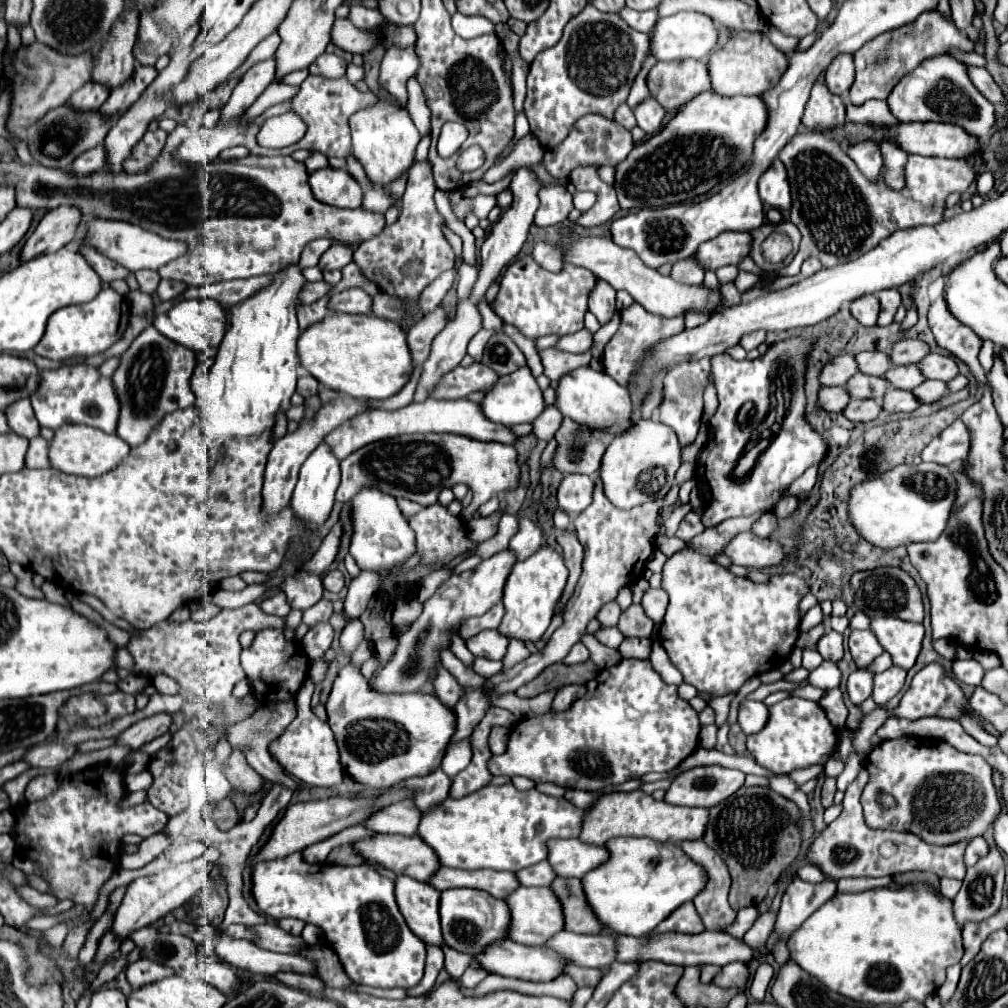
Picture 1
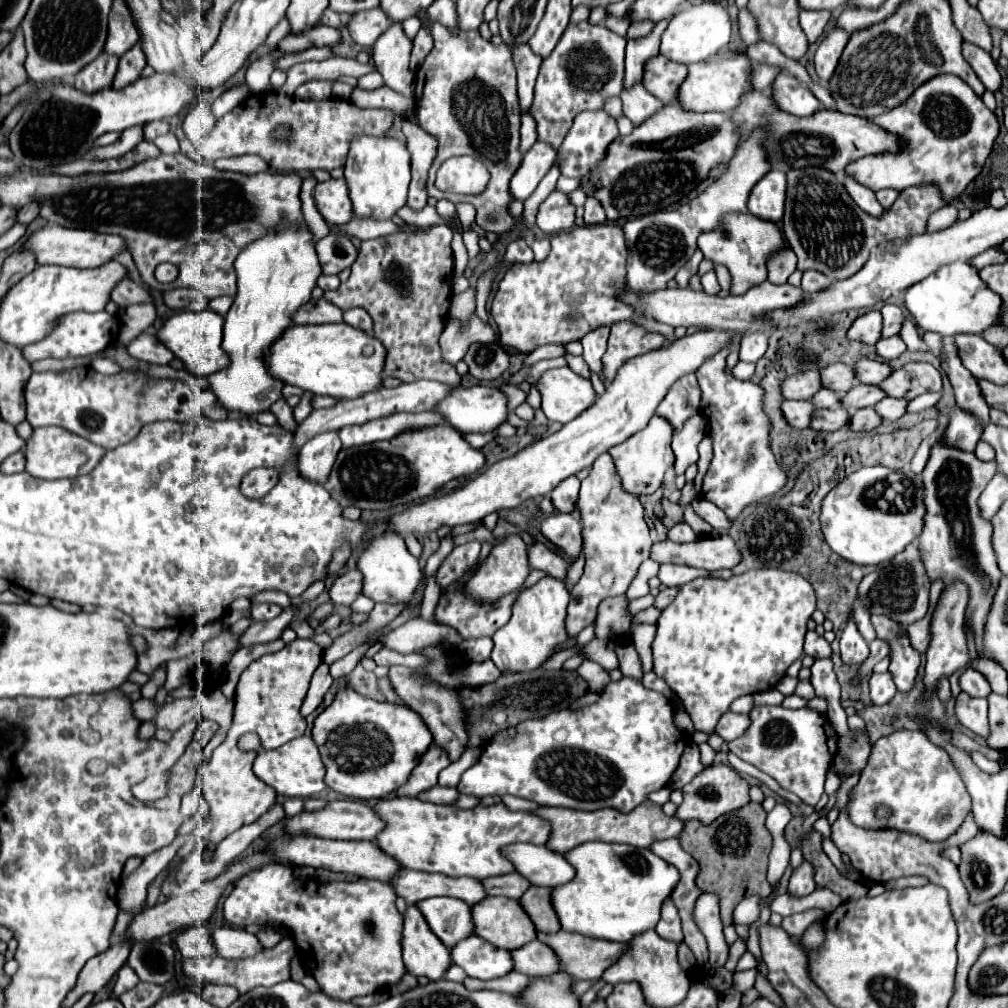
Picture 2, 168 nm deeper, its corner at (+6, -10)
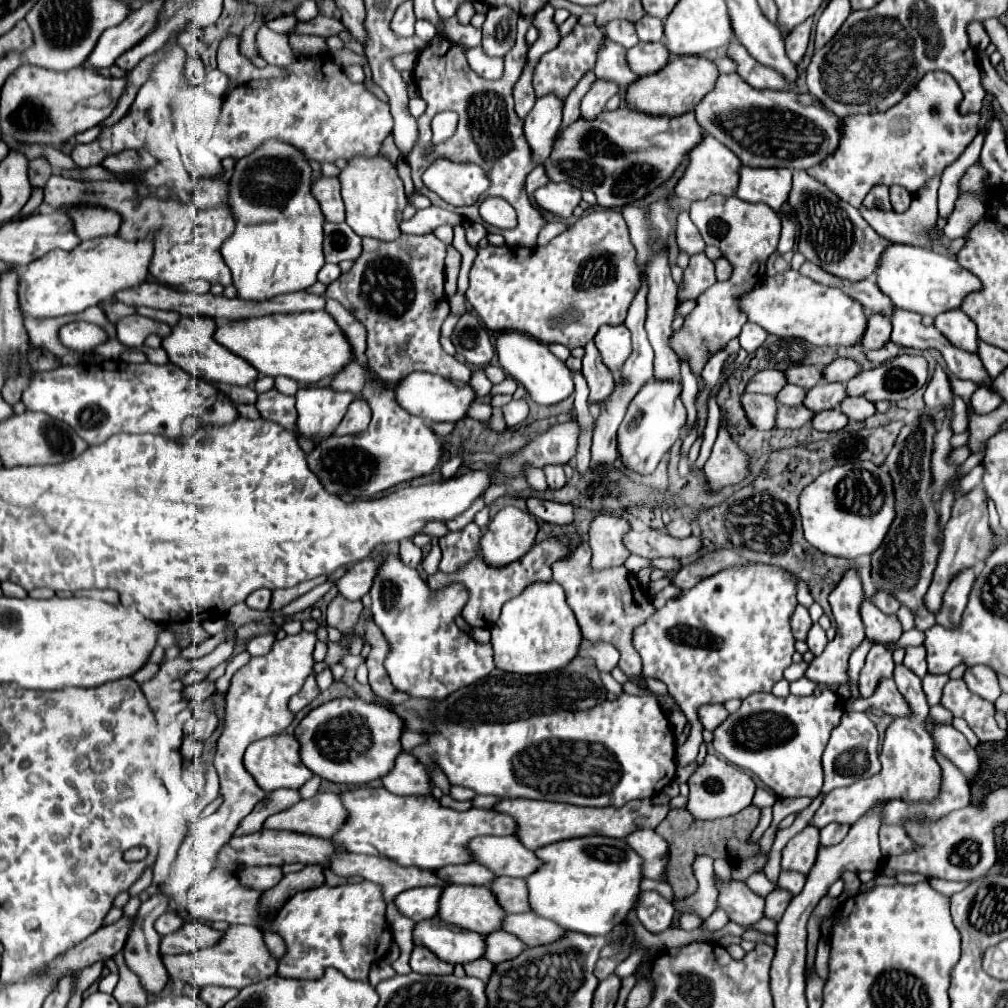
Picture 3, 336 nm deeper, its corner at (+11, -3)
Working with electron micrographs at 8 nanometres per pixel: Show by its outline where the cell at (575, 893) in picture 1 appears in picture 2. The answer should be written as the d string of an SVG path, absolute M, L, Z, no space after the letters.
M530 885L528 891L520 897L520 905L524 907L524 911L528 913L532 923L536 923L538 931L544 931L544 933L560 931L558 917L550 905L550 889L548 887Z

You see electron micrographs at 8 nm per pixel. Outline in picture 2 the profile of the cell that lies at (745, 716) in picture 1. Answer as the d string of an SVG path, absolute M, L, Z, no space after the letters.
M726 711L718 725L716 725L716 733L724 739L724 741L732 741L736 737L740 737L750 725L750 717L748 715L740 715L740 713L732 713L732 711Z

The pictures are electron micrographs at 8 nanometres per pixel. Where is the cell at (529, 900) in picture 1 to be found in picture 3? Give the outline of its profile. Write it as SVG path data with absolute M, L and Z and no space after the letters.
M457 886L443 888L439 918L445 922L477 932L493 934L501 930L507 912L499 906L497 896L487 886Z

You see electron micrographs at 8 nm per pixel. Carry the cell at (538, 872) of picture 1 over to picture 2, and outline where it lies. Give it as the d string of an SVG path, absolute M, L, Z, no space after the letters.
M516 873L482 879L482 885L486 895L504 895L510 899L520 899L520 895L524 895L524 891L530 887L530 883Z

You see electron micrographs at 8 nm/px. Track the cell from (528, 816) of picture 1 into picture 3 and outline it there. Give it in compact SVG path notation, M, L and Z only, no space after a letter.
M361 786L361 788L353 788L353 790L349 790L349 792L341 794L341 796L343 796L343 804L345 804L347 812L351 812L351 816L349 816L349 824L339 830L339 836L335 836L335 844L343 844L343 848L347 848L347 852L383 856L383 858L395 860L401 866L417 866L417 868L425 868L425 870L437 870L437 868L443 868L443 866L449 866L449 864L469 864L469 862L473 862L473 856L471 856L471 850L469 850L469 840L473 840L479 834L515 834L519 830L517 822L509 814L503 814L503 812L483 810L483 808L471 808L467 812L457 812L453 808L441 806L433 796L397 796L397 794L387 792L383 786Z

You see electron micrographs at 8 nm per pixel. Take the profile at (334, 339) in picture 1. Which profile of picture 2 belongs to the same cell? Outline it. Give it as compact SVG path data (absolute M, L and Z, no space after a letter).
M346 323L332 325L292 325L278 343L268 351L268 369L276 379L296 385L314 395L330 395L336 399L354 399L374 387L380 387L386 349L378 339Z

